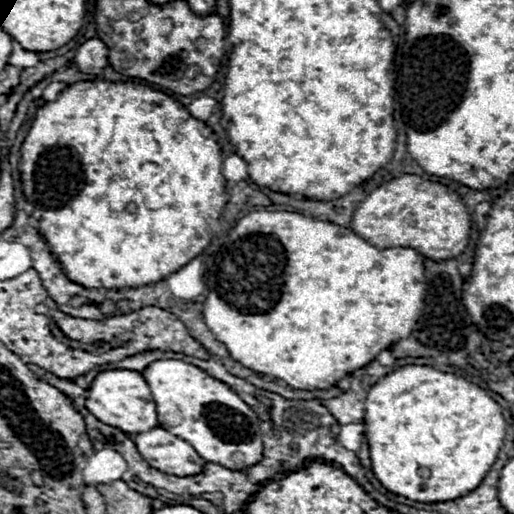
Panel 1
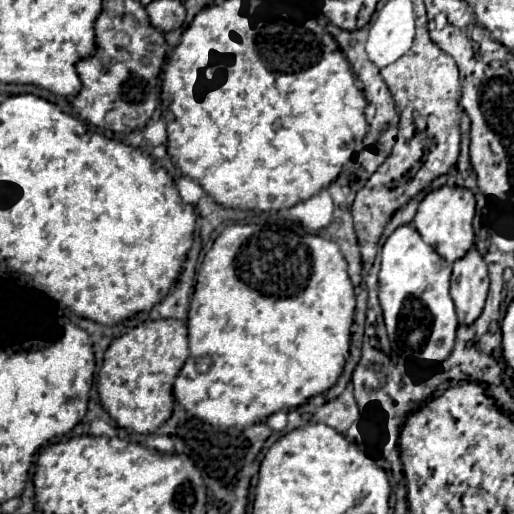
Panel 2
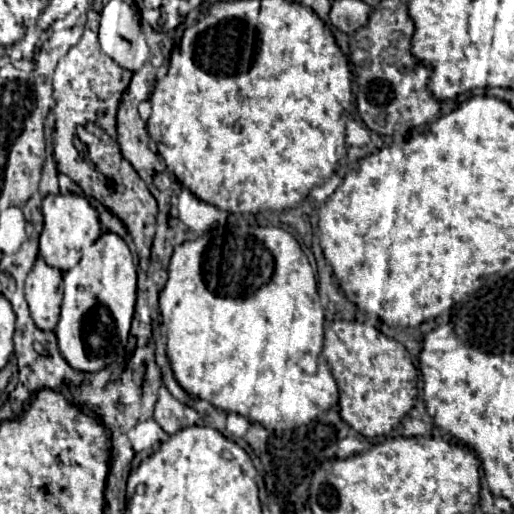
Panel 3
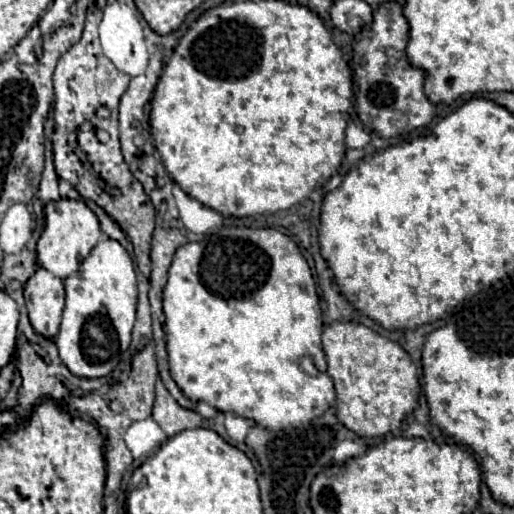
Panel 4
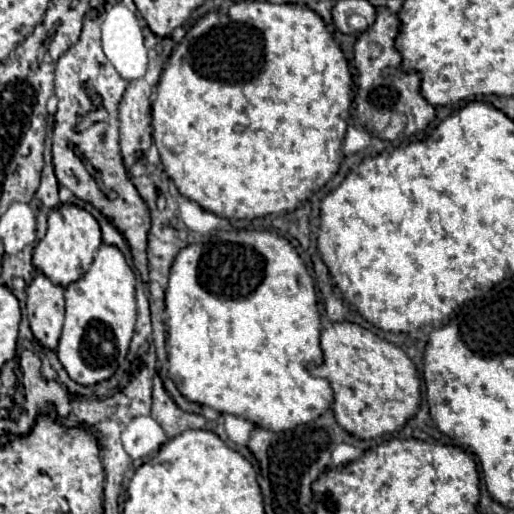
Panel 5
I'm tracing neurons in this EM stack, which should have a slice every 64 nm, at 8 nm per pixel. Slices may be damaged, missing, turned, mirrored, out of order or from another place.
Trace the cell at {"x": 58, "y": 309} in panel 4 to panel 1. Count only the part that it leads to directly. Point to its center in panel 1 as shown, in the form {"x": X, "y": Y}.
{"x": 161, "y": 449}

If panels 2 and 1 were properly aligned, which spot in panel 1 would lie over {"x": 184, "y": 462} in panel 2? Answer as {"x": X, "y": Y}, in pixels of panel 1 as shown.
{"x": 470, "y": 299}

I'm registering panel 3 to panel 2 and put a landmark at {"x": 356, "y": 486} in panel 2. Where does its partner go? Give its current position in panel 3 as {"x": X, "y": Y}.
{"x": 157, "y": 486}

